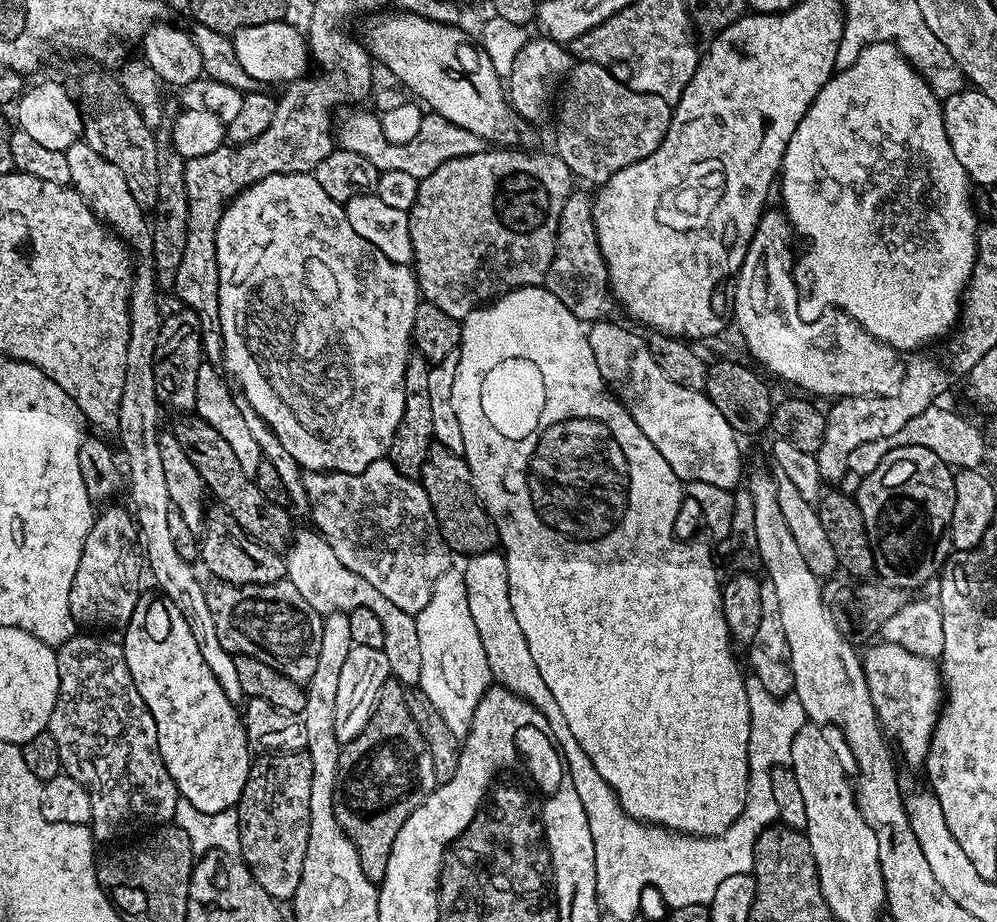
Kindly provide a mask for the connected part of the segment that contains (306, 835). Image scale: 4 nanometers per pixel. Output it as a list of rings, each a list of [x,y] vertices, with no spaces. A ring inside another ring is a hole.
[[[307,751],[257,755],[240,803],[235,807],[240,827],[239,855],[258,886],[277,902],[291,901],[302,878],[302,862],[310,838],[311,781],[312,766]]]

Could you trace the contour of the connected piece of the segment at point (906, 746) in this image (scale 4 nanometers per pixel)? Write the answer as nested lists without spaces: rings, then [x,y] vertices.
[[[877,642],[862,656],[870,702],[887,739],[900,747],[900,756],[910,767],[919,769],[928,756],[936,720],[942,707],[942,681],[939,667],[931,659],[902,649],[898,645]]]

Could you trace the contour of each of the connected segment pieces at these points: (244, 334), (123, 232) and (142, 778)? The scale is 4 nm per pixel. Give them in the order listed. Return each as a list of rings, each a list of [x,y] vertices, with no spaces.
[[[307,172],[270,174],[254,182],[244,192],[228,201],[216,231],[216,261],[218,262],[218,314],[220,333],[224,339],[223,367],[242,391],[242,398],[268,423],[268,429],[286,446],[290,458],[308,472],[361,472],[375,460],[388,456],[394,434],[402,422],[404,413],[404,379],[406,362],[413,347],[412,327],[414,310],[422,302],[416,274],[407,264],[395,264],[375,248],[362,234],[350,226],[344,213],[344,205],[338,203],[322,186],[315,175]]]
[[[77,142],[70,145],[66,154],[66,163],[70,165],[71,187],[76,189],[76,193],[82,197],[90,206],[90,210],[99,220],[103,220],[139,259],[134,264],[134,275],[132,277],[132,289],[128,299],[128,313],[130,314],[130,346],[126,346],[126,382],[122,385],[122,402],[118,410],[118,437],[120,444],[124,447],[124,460],[126,465],[126,492],[132,499],[130,503],[131,511],[134,513],[136,529],[140,535],[140,547],[146,561],[147,571],[152,571],[152,576],[156,579],[156,584],[161,593],[170,602],[178,606],[178,610],[186,618],[190,630],[194,634],[194,642],[198,642],[198,650],[202,650],[202,662],[210,666],[210,674],[218,678],[218,686],[234,702],[245,699],[241,683],[238,682],[238,670],[234,670],[233,653],[227,652],[218,642],[218,634],[214,630],[214,618],[210,618],[210,606],[206,606],[205,585],[200,584],[196,577],[196,572],[192,569],[193,565],[186,558],[178,555],[178,549],[170,535],[169,515],[173,505],[170,498],[169,489],[166,487],[165,471],[162,470],[161,451],[159,449],[159,436],[162,431],[160,425],[160,412],[162,405],[156,393],[156,383],[154,382],[154,362],[156,361],[156,347],[160,345],[160,329],[162,327],[162,316],[160,320],[160,304],[156,301],[158,289],[156,286],[156,272],[152,269],[152,230],[149,217],[145,209],[140,207],[138,202],[134,202],[134,194],[130,194],[130,186],[126,186],[126,178],[122,178],[122,170],[114,166],[112,162],[106,162],[98,150],[93,150],[87,142]]]
[[[77,634],[71,636],[65,644],[60,645],[56,649],[56,657],[58,658],[58,698],[54,706],[54,714],[50,714],[50,722],[46,731],[51,734],[58,744],[58,752],[61,755],[61,766],[63,771],[70,778],[74,778],[78,782],[82,782],[84,789],[90,794],[90,806],[92,807],[92,835],[97,841],[112,840],[108,842],[116,842],[119,836],[124,836],[127,832],[136,832],[139,828],[148,830],[156,826],[163,826],[173,819],[176,815],[176,801],[178,793],[174,778],[170,778],[170,774],[164,765],[164,759],[160,757],[158,750],[158,730],[154,718],[150,714],[150,710],[146,706],[146,702],[142,702],[142,694],[138,694],[138,686],[134,686],[134,678],[130,674],[130,666],[126,666],[126,654],[124,653],[123,643],[107,640],[104,634]]]

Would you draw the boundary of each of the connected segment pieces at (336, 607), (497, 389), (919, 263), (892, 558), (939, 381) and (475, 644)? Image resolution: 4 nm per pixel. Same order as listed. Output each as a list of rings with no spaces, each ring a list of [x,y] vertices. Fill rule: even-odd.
[[[297,529],[293,533],[284,557],[285,577],[298,590],[298,594],[301,594],[302,598],[310,604],[310,608],[320,616],[325,617],[336,612],[347,614],[353,612],[354,609],[373,608],[375,592],[371,583],[366,578],[354,574],[352,570],[346,569],[342,562],[338,561],[338,556],[334,554],[334,550],[331,549],[324,536],[321,536],[315,529]],[[332,572],[344,572],[344,576],[348,576],[348,580],[352,580],[352,584],[348,584],[348,588],[344,588],[344,592],[340,592],[340,588],[336,588],[336,592],[332,592],[332,584],[328,584],[328,576],[332,576]]]
[[[528,285],[514,289],[474,309],[462,321],[452,397],[454,414],[458,414],[458,426],[462,426],[462,457],[469,466],[473,490],[480,488],[480,460],[508,460],[508,448],[532,448],[532,452],[544,452],[544,460],[552,460],[552,452],[556,452],[556,464],[560,464],[560,468],[572,468],[572,476],[564,472],[564,484],[572,484],[572,492],[580,492],[576,500],[584,500],[584,504],[572,504],[572,508],[540,508],[540,512],[532,512],[540,528],[512,528],[512,552],[502,552],[506,566],[512,564],[512,578],[508,581],[510,610],[514,610],[514,619],[518,621],[518,627],[528,640],[530,658],[534,659],[534,666],[538,666],[538,674],[542,674],[546,690],[550,690],[554,702],[558,702],[558,710],[562,710],[562,718],[566,718],[570,734],[578,738],[578,746],[586,750],[586,758],[590,758],[594,770],[598,770],[598,774],[602,774],[604,781],[612,787],[628,816],[666,828],[670,832],[682,832],[685,836],[720,836],[736,821],[738,814],[742,814],[746,806],[750,706],[746,676],[740,673],[740,668],[732,657],[734,645],[728,634],[726,618],[722,614],[722,580],[721,577],[716,577],[716,564],[704,548],[697,547],[688,551],[679,544],[672,544],[669,535],[673,516],[686,497],[685,485],[676,477],[674,470],[670,470],[670,462],[666,462],[666,458],[662,458],[662,454],[654,450],[654,442],[647,438],[644,440],[644,484],[612,484],[612,508],[592,508],[592,504],[588,504],[588,496],[596,500],[596,484],[600,484],[600,476],[596,476],[596,472],[600,472],[600,468],[608,472],[608,468],[612,468],[612,460],[632,460],[634,418],[630,418],[630,414],[605,384],[598,370],[598,362],[594,362],[594,350],[590,350],[585,325],[574,318],[574,314],[570,314],[570,310],[566,310],[562,302],[558,302],[558,298],[554,298],[547,286]],[[554,438],[564,438],[562,442],[576,444],[572,446],[572,454],[576,454],[578,458],[574,464],[568,464],[568,460],[564,460],[566,448],[560,450],[560,446],[550,446],[554,442],[560,442]]]
[[[868,44],[853,64],[841,67],[829,78],[826,86],[820,88],[819,94],[806,110],[802,122],[798,122],[786,146],[786,154],[780,163],[778,173],[778,192],[779,188],[780,200],[784,203],[782,211],[787,216],[793,233],[799,239],[801,236],[802,239],[808,240],[804,253],[801,256],[799,253],[794,260],[792,277],[796,280],[797,289],[804,291],[805,288],[810,295],[825,300],[829,309],[845,312],[850,318],[854,318],[854,322],[863,326],[875,340],[889,344],[901,354],[924,350],[927,344],[942,339],[948,331],[951,333],[957,327],[962,307],[962,293],[968,287],[968,279],[972,276],[976,261],[978,223],[976,224],[976,212],[972,209],[974,185],[968,179],[966,170],[962,170],[962,162],[958,162],[958,157],[950,146],[950,138],[946,138],[941,97],[934,94],[932,87],[920,77],[920,73],[909,64],[908,59],[899,52],[895,44]]]
[[[911,444],[903,449],[902,456],[904,461],[901,464],[892,456],[882,458],[875,470],[859,481],[860,489],[855,489],[854,495],[866,522],[866,534],[870,538],[876,563],[875,575],[885,584],[913,590],[912,588],[918,587],[919,584],[926,583],[932,575],[935,577],[953,551],[950,521],[954,514],[956,477],[950,465],[942,462],[942,458],[934,454],[934,450],[926,450],[926,446]]]
[[[924,354],[917,355],[907,361],[902,378],[902,386],[892,396],[842,396],[835,401],[832,409],[827,409],[824,421],[826,434],[822,438],[822,446],[815,452],[818,462],[818,474],[826,482],[840,480],[849,475],[848,459],[851,452],[862,442],[874,442],[878,438],[890,438],[890,434],[898,434],[910,418],[918,418],[922,410],[933,407],[937,403],[936,395],[944,384],[944,376],[940,368]]]
[[[450,566],[446,574],[439,576],[438,582],[434,582],[430,602],[415,613],[415,618],[422,650],[422,674],[418,686],[426,698],[438,706],[438,714],[442,714],[446,726],[463,738],[472,729],[478,702],[493,683],[486,650],[482,650],[482,638],[478,638],[478,626],[474,626],[474,617],[470,614],[463,567]]]

